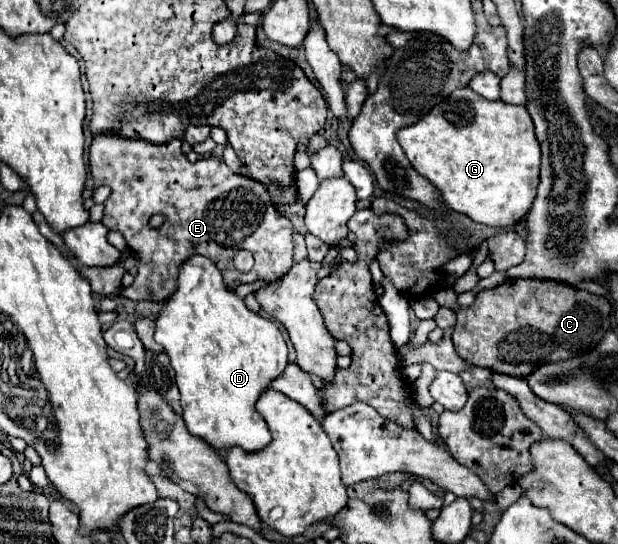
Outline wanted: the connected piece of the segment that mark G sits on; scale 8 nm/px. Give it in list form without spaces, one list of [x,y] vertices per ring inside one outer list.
[[[458,88],[450,98],[432,108],[420,122],[398,132],[400,146],[418,174],[436,184],[444,204],[474,222],[504,228],[518,224],[532,208],[540,172],[540,144],[534,136],[534,124],[524,106],[506,104],[502,100],[486,100],[470,88]]]

